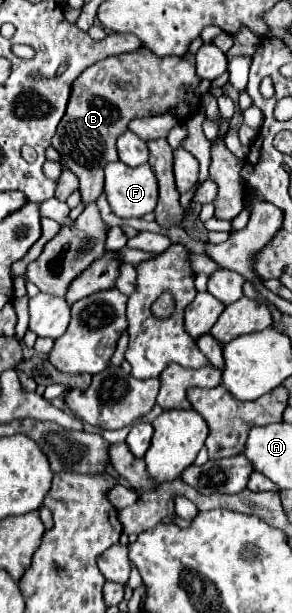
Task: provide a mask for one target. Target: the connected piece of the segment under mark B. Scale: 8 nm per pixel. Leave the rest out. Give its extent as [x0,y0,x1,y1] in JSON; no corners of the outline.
[52,46,200,202]

